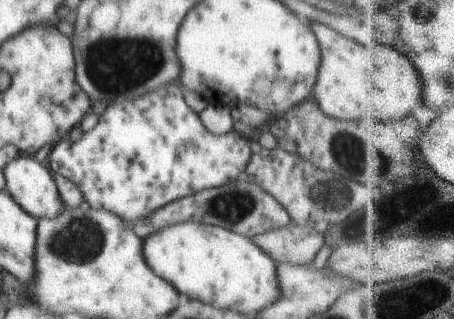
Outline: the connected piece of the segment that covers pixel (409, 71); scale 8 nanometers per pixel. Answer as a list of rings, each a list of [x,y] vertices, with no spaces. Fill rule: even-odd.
[[[313,22],[309,26],[323,52],[313,99],[328,117],[354,122],[368,120],[389,122],[412,116],[424,105],[424,80],[417,65],[397,48],[391,46],[357,44],[352,37],[335,32],[325,24]]]

